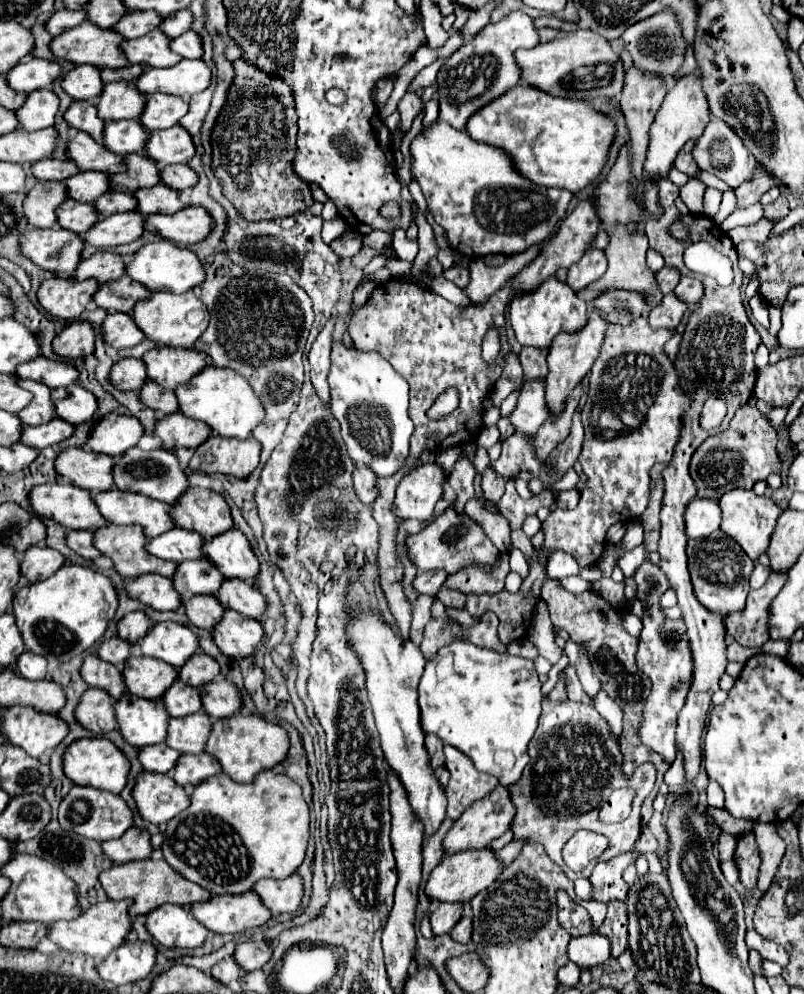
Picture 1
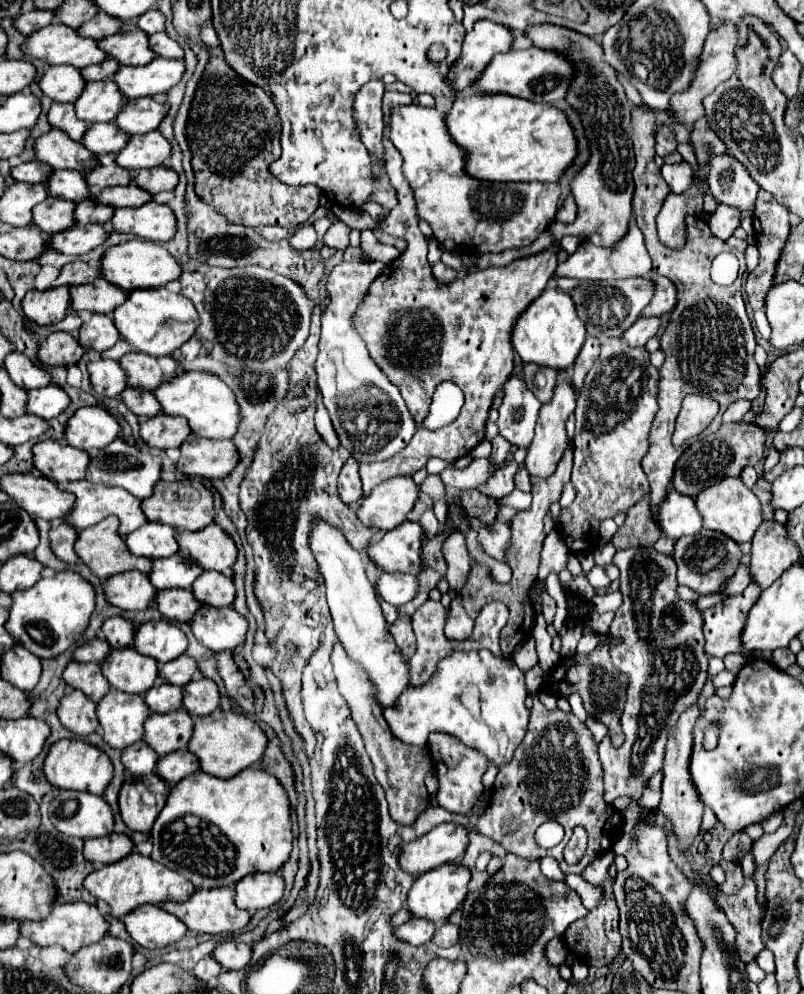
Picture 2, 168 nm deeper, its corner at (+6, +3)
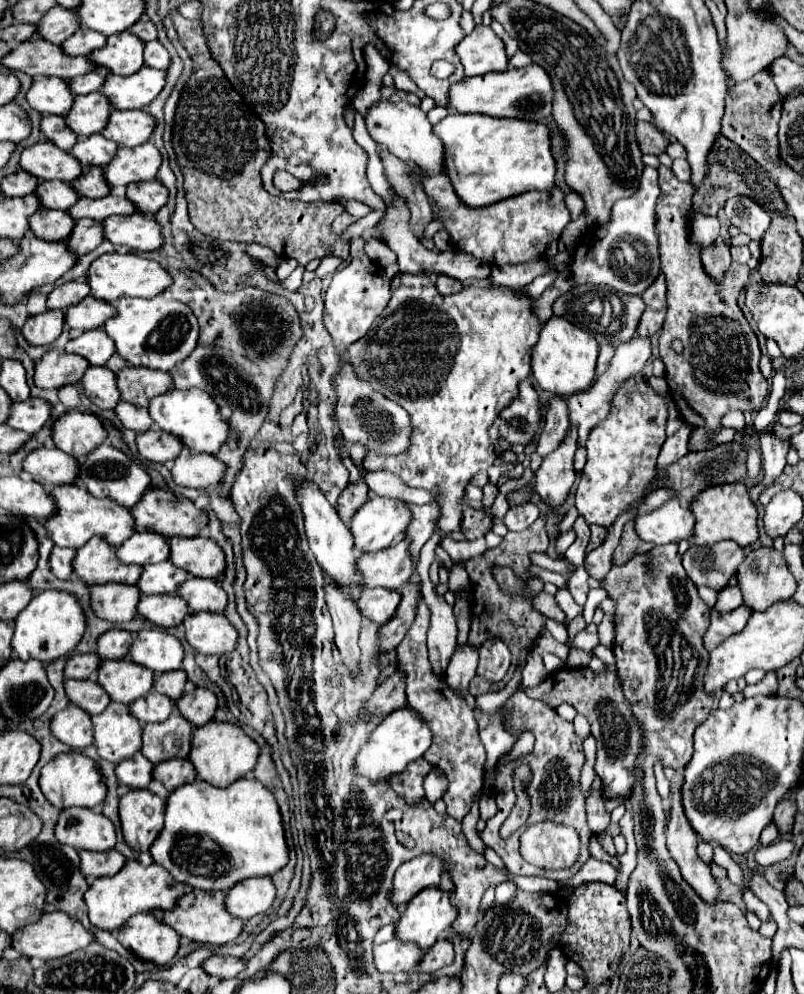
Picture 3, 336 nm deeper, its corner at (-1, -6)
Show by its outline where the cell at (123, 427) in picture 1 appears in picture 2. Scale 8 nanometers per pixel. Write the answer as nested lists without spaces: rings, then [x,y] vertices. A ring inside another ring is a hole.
[[[81,407],[69,419],[65,439],[83,451],[103,449],[121,433],[117,419],[103,407]]]

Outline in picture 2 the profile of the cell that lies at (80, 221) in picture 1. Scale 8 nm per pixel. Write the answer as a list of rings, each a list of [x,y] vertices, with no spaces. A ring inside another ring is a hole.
[[[47,197],[39,205],[35,205],[33,223],[45,235],[55,235],[75,223],[75,203]]]

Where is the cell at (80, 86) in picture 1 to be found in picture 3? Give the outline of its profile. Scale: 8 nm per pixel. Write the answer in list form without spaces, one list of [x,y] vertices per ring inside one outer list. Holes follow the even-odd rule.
[[[34,78],[26,100],[30,108],[40,112],[42,116],[46,114],[56,114],[56,116],[66,116],[74,96],[70,94],[70,88],[64,80],[60,78]]]

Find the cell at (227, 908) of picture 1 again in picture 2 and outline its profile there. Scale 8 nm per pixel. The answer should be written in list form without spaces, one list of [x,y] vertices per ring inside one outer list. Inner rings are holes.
[[[223,887],[223,889],[199,889],[199,891],[195,891],[195,895],[189,901],[185,901],[185,903],[167,901],[167,903],[163,903],[163,909],[173,913],[175,917],[179,917],[191,931],[209,933],[209,935],[239,931],[239,929],[247,927],[247,923],[251,921],[251,913],[245,911],[245,909],[239,909],[235,905],[235,889],[229,889],[229,887]]]

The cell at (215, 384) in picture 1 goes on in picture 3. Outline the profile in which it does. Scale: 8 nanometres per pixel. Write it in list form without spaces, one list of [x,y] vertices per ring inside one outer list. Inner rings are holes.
[[[190,388],[190,390],[170,390],[166,394],[156,396],[149,402],[148,412],[152,420],[164,432],[172,433],[188,450],[195,453],[216,454],[220,446],[228,440],[228,426],[218,414],[218,406],[210,398],[210,394]]]

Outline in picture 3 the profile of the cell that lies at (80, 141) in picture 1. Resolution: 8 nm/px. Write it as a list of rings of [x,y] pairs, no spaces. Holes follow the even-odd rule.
[[[40,140],[20,154],[20,166],[38,180],[72,182],[82,174],[82,164],[48,140]]]

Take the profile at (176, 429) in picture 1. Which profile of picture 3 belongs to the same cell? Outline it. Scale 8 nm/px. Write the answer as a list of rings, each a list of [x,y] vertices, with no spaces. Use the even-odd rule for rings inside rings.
[[[152,428],[150,432],[138,434],[136,446],[138,446],[140,456],[144,456],[150,462],[160,462],[160,464],[174,460],[182,450],[180,438],[168,434],[160,428]]]

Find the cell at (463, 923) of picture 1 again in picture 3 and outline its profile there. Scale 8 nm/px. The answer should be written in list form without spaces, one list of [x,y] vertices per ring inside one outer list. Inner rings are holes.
[[[440,938],[430,950],[426,950],[426,954],[422,956],[422,962],[418,962],[416,972],[426,972],[432,974],[436,970],[440,970],[446,964],[452,964],[454,960],[454,948],[448,940]]]

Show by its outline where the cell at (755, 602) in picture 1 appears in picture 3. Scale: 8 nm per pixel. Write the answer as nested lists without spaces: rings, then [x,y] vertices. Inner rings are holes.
[[[744,604],[738,606],[738,608],[734,608],[734,610],[730,610],[728,614],[712,610],[710,612],[710,628],[702,636],[706,650],[714,650],[728,636],[738,634],[746,626],[746,620],[750,618],[750,614],[752,614],[750,608],[744,606]]]

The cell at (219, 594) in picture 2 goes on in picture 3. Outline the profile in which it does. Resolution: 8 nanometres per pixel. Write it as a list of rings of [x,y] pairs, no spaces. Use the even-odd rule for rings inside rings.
[[[190,576],[182,586],[178,586],[176,594],[186,600],[190,612],[222,612],[228,604],[226,592],[216,584],[216,580],[204,580]]]

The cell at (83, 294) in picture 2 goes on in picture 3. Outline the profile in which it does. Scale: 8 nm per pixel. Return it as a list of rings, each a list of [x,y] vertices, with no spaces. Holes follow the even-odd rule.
[[[86,296],[76,306],[70,306],[64,314],[64,322],[72,330],[92,330],[100,328],[106,318],[114,314],[114,308],[94,296]]]

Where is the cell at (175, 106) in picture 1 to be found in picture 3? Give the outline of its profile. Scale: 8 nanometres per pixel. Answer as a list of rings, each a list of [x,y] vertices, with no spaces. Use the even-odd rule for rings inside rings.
[[[114,110],[110,114],[110,122],[102,128],[100,134],[118,146],[134,148],[150,138],[154,126],[156,120],[144,110]]]

